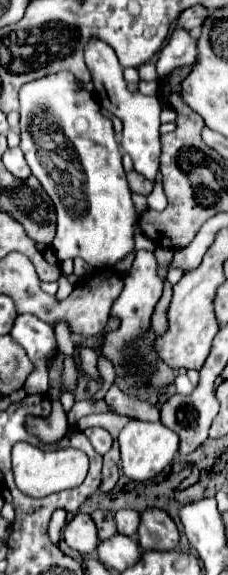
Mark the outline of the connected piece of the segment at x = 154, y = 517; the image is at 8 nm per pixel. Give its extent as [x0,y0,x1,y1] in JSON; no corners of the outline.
[138,508,180,550]

